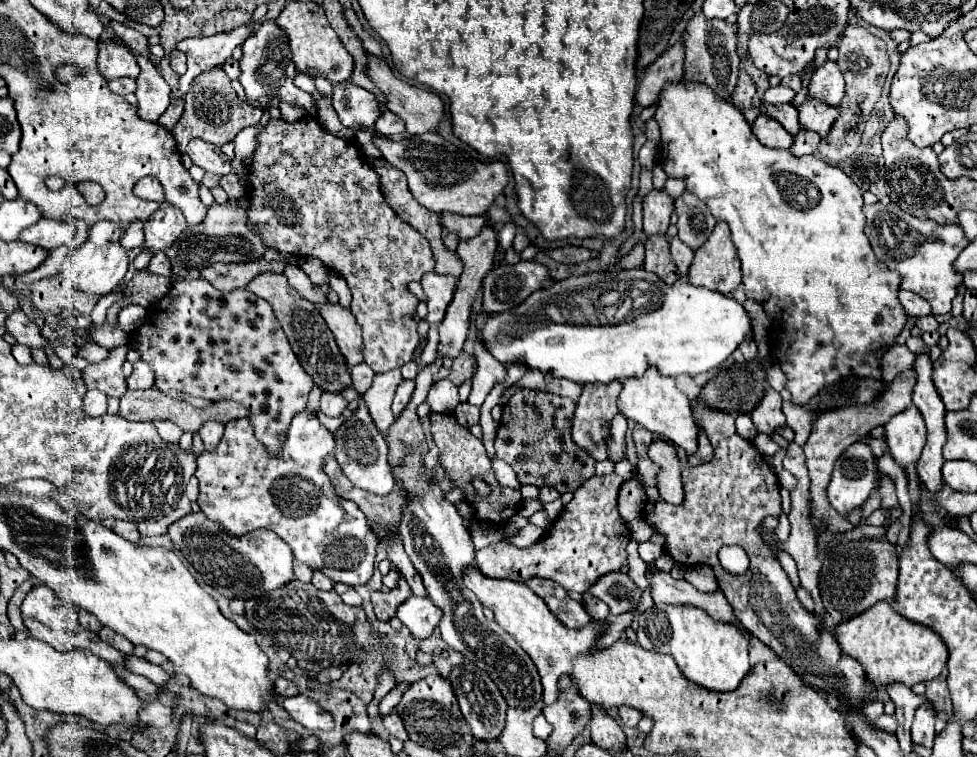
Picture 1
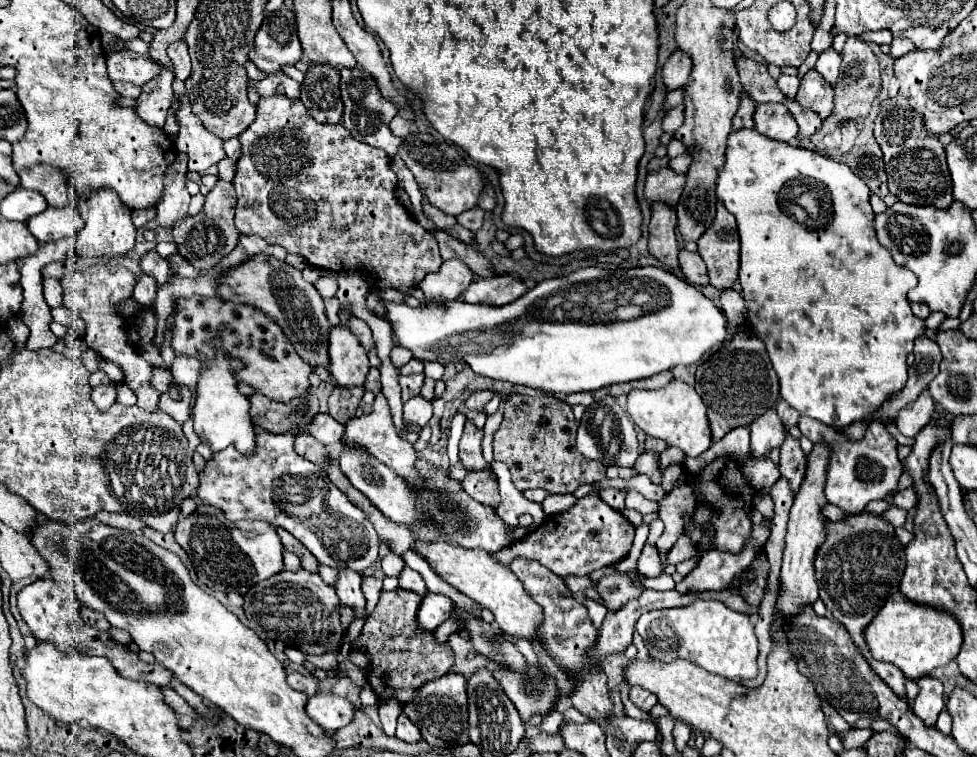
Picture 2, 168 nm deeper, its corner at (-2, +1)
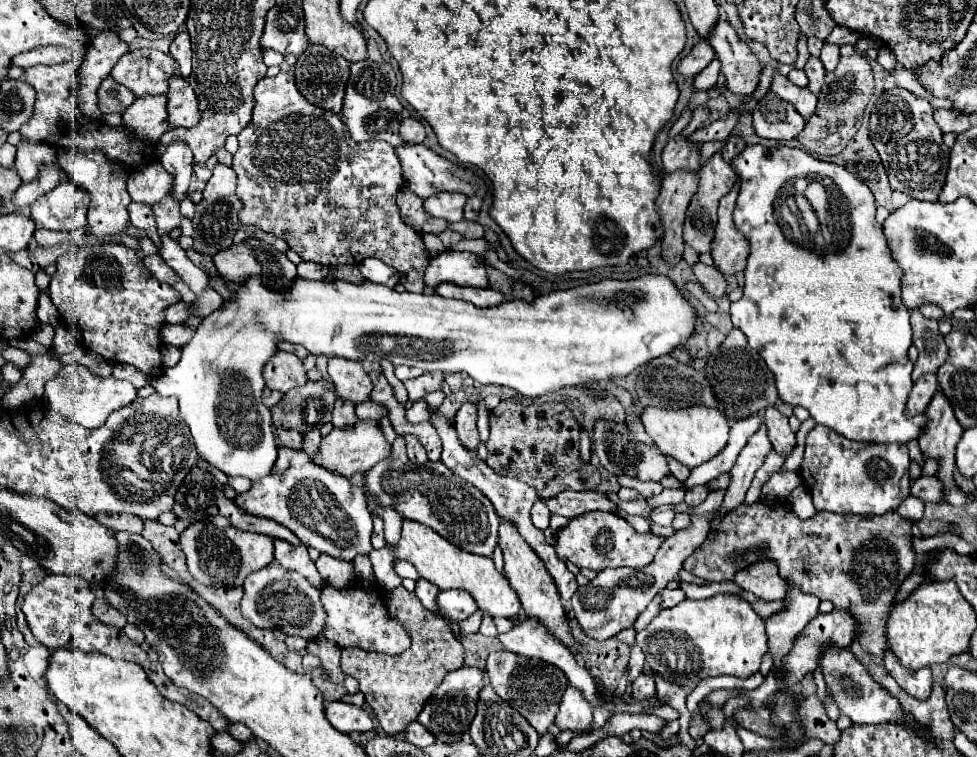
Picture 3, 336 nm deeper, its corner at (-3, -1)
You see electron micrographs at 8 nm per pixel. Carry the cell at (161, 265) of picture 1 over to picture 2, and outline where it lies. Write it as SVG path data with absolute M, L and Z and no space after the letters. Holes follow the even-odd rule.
M172 254L172 256L168 256L166 260L168 260L170 268L174 270L174 274L178 274L178 276L186 276L186 278L198 276L198 270L194 270L194 268L192 268L192 264L190 264L188 260L184 260L182 256L178 256L178 254Z

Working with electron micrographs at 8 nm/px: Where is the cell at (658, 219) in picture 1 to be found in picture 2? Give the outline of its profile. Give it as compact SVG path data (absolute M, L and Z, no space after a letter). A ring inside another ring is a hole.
M664 168L660 172L652 172L646 178L644 196L650 204L662 202L662 204L676 206L680 194L682 194L684 182L686 182L686 178L680 174L674 174L670 168Z

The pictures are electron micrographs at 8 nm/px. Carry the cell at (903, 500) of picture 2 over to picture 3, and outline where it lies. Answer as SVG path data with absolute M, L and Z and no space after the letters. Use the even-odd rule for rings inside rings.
M921 476L919 480L913 480L911 494L925 500L925 502L941 502L943 500L943 482L935 476Z

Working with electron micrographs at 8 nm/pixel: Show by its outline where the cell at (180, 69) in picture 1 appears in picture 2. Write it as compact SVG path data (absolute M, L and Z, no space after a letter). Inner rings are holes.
M184 40L174 42L168 46L168 56L174 64L174 76L178 80L186 80L190 76L190 56L188 56L188 46Z

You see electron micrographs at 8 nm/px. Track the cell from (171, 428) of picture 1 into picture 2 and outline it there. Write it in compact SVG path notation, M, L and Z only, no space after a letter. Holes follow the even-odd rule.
M96 264L92 268L86 270L76 270L72 274L68 274L64 280L60 281L64 286L62 304L72 312L78 312L80 318L86 322L86 344L100 354L104 360L110 360L114 364L118 364L124 372L124 384L134 390L134 394L138 396L138 406L148 410L148 412L156 412L160 410L158 406L158 398L160 394L150 386L150 376L152 376L152 366L140 356L138 348L134 348L128 340L126 340L126 332L128 332L128 322L120 316L114 316L112 306L116 302L120 302L122 298L132 296L134 290L134 276L122 268L122 266L112 266L112 264Z

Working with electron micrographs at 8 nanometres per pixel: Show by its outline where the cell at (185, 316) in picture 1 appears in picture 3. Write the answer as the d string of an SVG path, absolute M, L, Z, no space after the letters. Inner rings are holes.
M279 350L263 368L263 378L267 382L267 388L285 394L291 388L303 386L307 374L303 370L303 362L295 354Z

